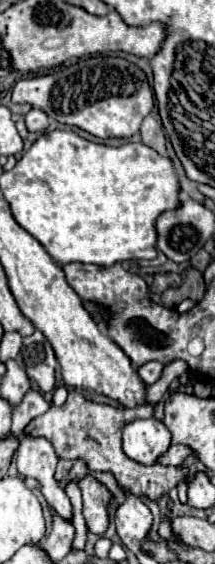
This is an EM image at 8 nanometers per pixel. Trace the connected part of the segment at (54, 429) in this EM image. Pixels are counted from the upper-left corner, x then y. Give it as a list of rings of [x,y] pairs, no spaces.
[[[175,359],[167,363],[161,371],[161,377],[157,379],[155,385],[149,385],[147,391],[147,403],[135,409],[119,409],[111,405],[99,405],[93,401],[87,401],[79,391],[69,391],[67,403],[61,407],[51,405],[43,415],[31,419],[27,427],[23,429],[25,435],[29,437],[45,437],[53,443],[57,455],[61,459],[83,459],[87,461],[91,471],[111,471],[119,483],[119,487],[135,497],[147,497],[153,503],[157,503],[161,497],[165,497],[171,489],[175,489],[181,481],[191,481],[191,471],[187,467],[165,467],[165,465],[155,465],[155,467],[139,467],[139,463],[127,459],[121,449],[121,431],[125,423],[131,423],[135,419],[147,419],[153,413],[153,407],[157,401],[165,395],[169,385],[181,377],[183,373],[189,373],[189,365],[183,359]]]

